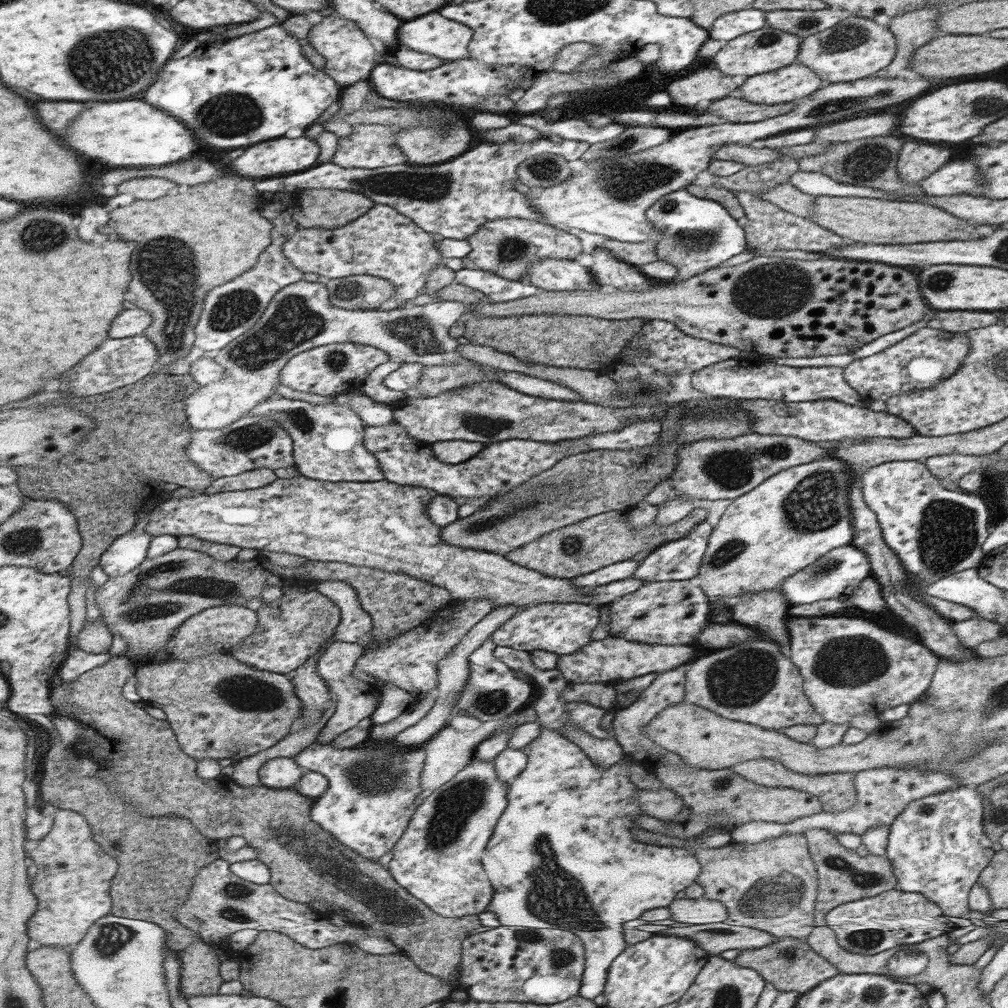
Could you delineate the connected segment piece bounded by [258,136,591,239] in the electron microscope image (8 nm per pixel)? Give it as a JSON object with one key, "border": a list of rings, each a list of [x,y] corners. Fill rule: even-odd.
{"border":[[[542,136],[531,142],[504,142],[496,144],[493,142],[480,141],[472,146],[465,154],[438,165],[412,165],[409,163],[398,164],[396,166],[386,166],[378,169],[364,168],[345,168],[337,163],[319,163],[313,169],[306,172],[292,174],[286,178],[268,178],[258,182],[258,190],[262,192],[289,192],[297,193],[302,189],[340,189],[356,191],[367,198],[370,198],[375,204],[384,204],[396,208],[406,217],[413,219],[422,230],[430,231],[438,238],[467,239],[472,237],[476,231],[482,228],[486,221],[498,218],[522,218],[533,221],[548,223],[542,214],[529,206],[525,196],[515,189],[515,184],[520,179],[517,178],[515,171],[518,164],[521,164],[526,158],[537,156],[538,154],[552,154],[562,156],[568,163],[580,159],[591,145],[583,141],[566,140],[562,142],[551,142],[548,137]]]}

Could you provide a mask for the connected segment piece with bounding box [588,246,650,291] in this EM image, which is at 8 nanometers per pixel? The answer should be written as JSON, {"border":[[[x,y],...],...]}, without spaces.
{"border":[[[602,246],[592,252],[594,264],[589,267],[593,280],[600,287],[614,287],[642,291],[650,287],[650,280],[634,265],[622,262],[615,254]]]}

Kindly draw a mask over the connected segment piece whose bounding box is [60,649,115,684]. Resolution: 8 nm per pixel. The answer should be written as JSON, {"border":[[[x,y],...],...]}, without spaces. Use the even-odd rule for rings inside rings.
{"border":[[[76,649],[76,651],[72,651],[69,659],[61,668],[60,676],[64,683],[70,684],[83,674],[100,668],[100,666],[104,666],[104,664],[108,664],[108,662],[114,660],[114,658],[115,657],[109,653],[94,654],[87,650]]]}

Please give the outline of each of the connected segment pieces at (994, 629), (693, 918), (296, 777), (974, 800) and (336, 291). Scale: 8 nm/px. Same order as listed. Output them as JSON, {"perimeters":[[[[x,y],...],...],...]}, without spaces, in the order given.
{"perimeters":[[[[975,617],[970,620],[964,620],[964,622],[953,623],[951,632],[955,633],[957,642],[962,647],[973,650],[982,642],[1000,638],[1003,628],[995,622]]],[[[681,899],[668,906],[676,924],[716,924],[725,922],[728,911],[725,904],[718,901],[698,899]]],[[[292,758],[270,760],[261,770],[264,785],[278,789],[295,789],[304,775],[298,761]]],[[[963,785],[956,790],[948,790],[948,792],[938,792],[938,794],[930,794],[930,796],[924,796],[924,798],[918,798],[914,802],[910,802],[909,806],[906,806],[905,810],[902,810],[901,814],[890,825],[890,832],[886,847],[885,856],[892,863],[894,874],[897,880],[897,888],[899,891],[924,896],[929,899],[930,902],[936,902],[938,906],[942,908],[942,914],[958,917],[966,911],[970,911],[969,908],[969,893],[973,889],[974,883],[979,880],[980,872],[988,866],[994,850],[992,850],[992,842],[984,836],[984,828],[982,828],[982,797],[976,790],[976,786]]],[[[369,275],[330,279],[327,285],[332,304],[351,311],[378,309],[396,291],[386,280]]]]}

